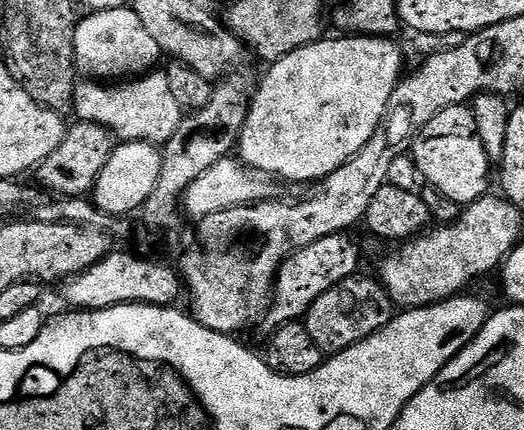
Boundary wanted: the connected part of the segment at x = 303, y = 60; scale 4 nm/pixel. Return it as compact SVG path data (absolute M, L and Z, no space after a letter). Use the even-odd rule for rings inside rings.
M338 35L335 41L323 39L312 43L308 47L300 47L300 51L292 51L283 61L275 61L269 66L270 74L262 81L262 87L258 95L254 95L250 102L250 113L246 117L246 122L242 128L242 135L238 139L236 146L241 160L258 172L269 175L271 178L282 181L318 181L325 182L344 163L348 163L356 156L361 149L372 139L372 135L377 129L382 127L382 122L386 120L386 108L390 105L390 96L403 76L402 53L398 50L397 40L384 37L363 37L361 35Z

